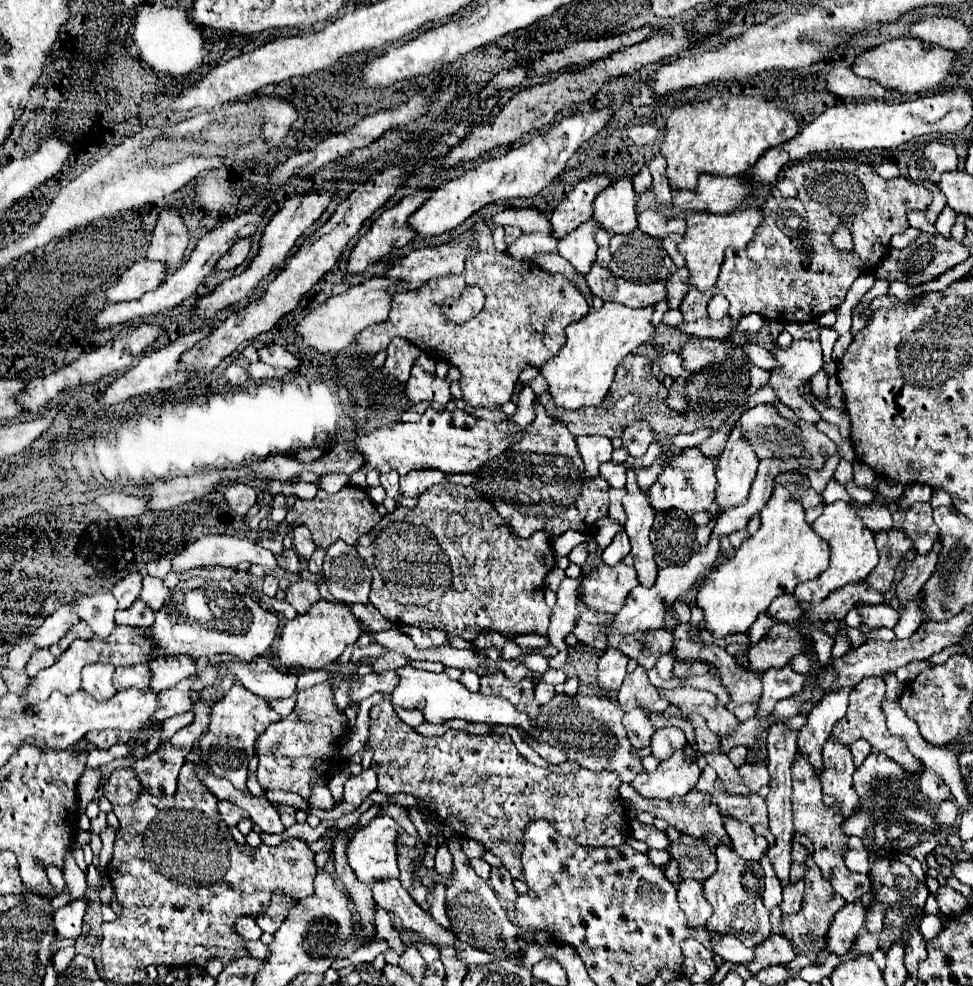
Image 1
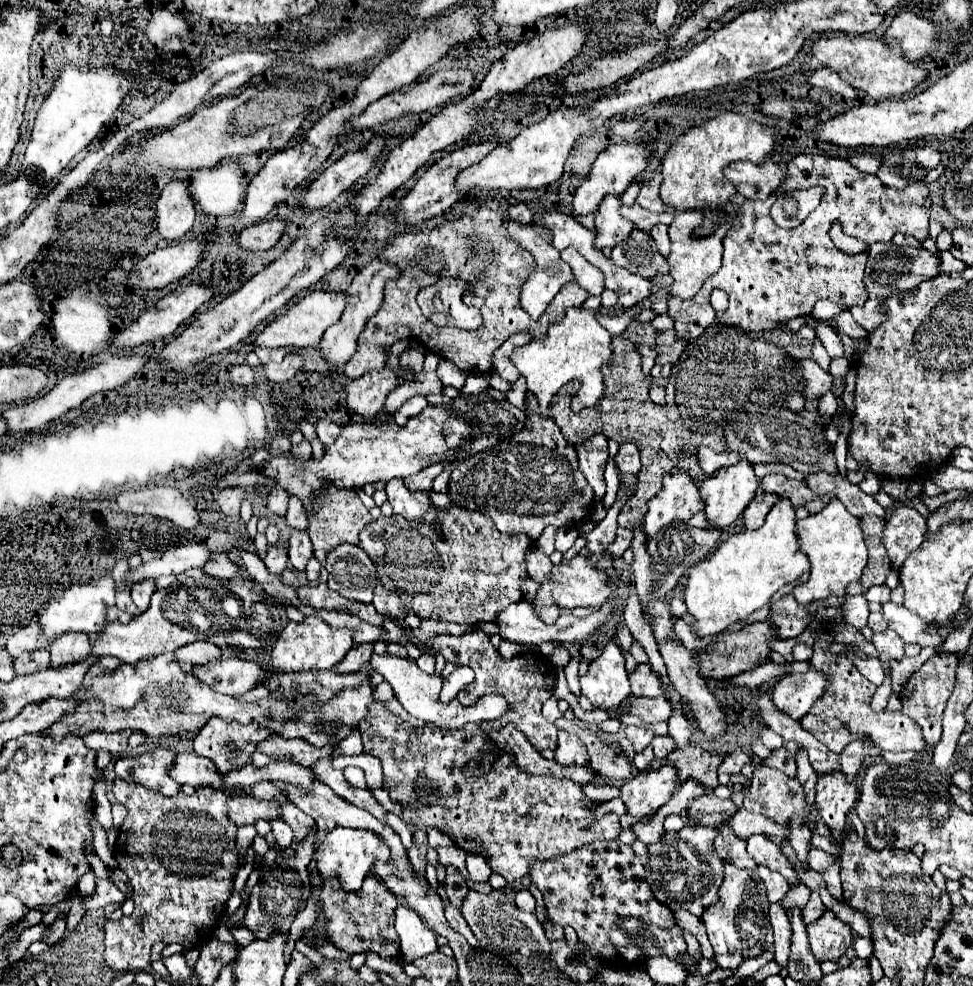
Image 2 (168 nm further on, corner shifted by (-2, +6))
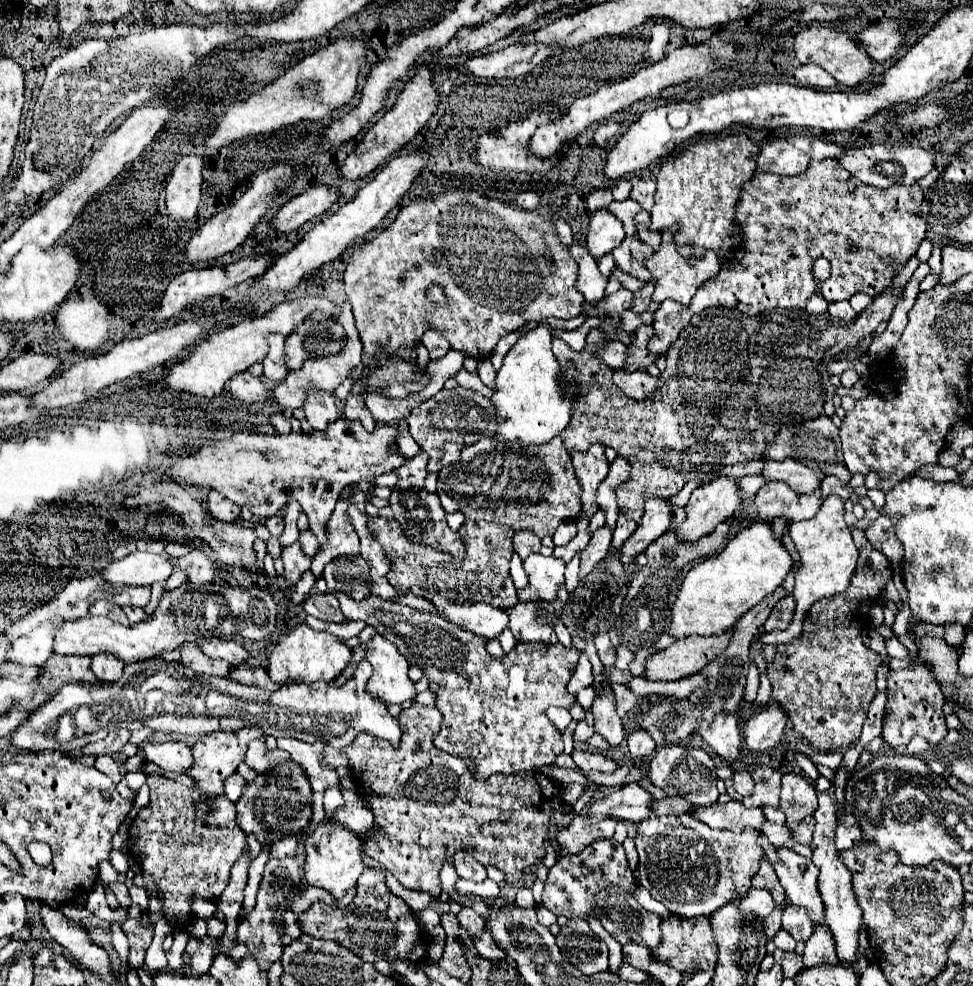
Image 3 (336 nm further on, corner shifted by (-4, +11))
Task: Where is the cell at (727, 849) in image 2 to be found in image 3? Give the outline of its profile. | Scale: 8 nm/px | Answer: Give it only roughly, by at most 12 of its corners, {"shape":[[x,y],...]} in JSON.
{"shape":[[768,861],[760,865],[752,885],[768,889],[776,907],[786,907],[784,889]]}

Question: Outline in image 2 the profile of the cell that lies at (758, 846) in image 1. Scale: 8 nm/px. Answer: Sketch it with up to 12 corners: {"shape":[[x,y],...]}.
{"shape":[[762,834],[748,840],[746,852],[796,884],[786,856]]}

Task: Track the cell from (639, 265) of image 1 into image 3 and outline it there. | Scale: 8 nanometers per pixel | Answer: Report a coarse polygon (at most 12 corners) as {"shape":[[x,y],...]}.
{"shape":[[626,237],[612,251],[628,275],[650,281],[644,257],[654,249],[638,237]]}

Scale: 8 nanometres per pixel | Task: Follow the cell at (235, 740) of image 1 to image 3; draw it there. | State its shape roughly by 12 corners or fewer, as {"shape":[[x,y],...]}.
{"shape":[[261,729],[204,735],[192,745],[194,765],[186,775],[210,789],[196,801],[196,817],[224,793],[224,779],[244,761]]}

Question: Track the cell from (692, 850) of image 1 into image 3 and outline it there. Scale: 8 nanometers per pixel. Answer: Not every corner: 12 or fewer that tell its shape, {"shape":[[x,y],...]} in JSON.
{"shape":[[648,817],[638,881],[680,917],[744,899],[756,829]]}

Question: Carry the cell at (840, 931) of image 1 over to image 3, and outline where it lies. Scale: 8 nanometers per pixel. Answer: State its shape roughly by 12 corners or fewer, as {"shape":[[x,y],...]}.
{"shape":[[814,927],[806,941],[804,967],[838,965],[832,933]]}

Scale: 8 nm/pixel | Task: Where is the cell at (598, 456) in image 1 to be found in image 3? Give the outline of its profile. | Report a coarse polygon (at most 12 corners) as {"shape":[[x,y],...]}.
{"shape":[[602,445],[572,455],[582,485],[582,517],[596,509],[598,485],[608,475]]}

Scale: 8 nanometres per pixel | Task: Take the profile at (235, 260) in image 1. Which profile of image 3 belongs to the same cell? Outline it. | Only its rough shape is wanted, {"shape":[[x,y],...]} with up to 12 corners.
{"shape":[[312,185],[272,219],[292,233],[326,213],[340,197],[332,185]]}

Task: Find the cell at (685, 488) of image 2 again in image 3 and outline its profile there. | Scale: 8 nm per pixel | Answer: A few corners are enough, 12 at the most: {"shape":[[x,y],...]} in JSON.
{"shape":[[668,499],[646,501],[644,517],[620,547],[620,561],[632,563],[670,529]]}

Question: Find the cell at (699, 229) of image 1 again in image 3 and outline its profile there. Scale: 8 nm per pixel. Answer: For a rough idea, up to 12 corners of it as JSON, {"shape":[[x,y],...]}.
{"shape":[[662,233],[660,249],[644,261],[652,301],[690,305],[694,293],[720,271],[716,253],[684,261]]}

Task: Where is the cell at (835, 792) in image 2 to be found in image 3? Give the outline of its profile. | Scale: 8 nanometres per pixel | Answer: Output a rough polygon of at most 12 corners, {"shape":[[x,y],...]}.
{"shape":[[818,793],[812,861],[842,965],[858,961],[862,909],[834,847],[838,805]]}

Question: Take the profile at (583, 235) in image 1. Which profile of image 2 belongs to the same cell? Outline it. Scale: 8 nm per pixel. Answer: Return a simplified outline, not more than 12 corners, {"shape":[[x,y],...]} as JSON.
{"shape":[[574,248],[560,252],[576,282],[592,296],[604,290],[602,272]]}

